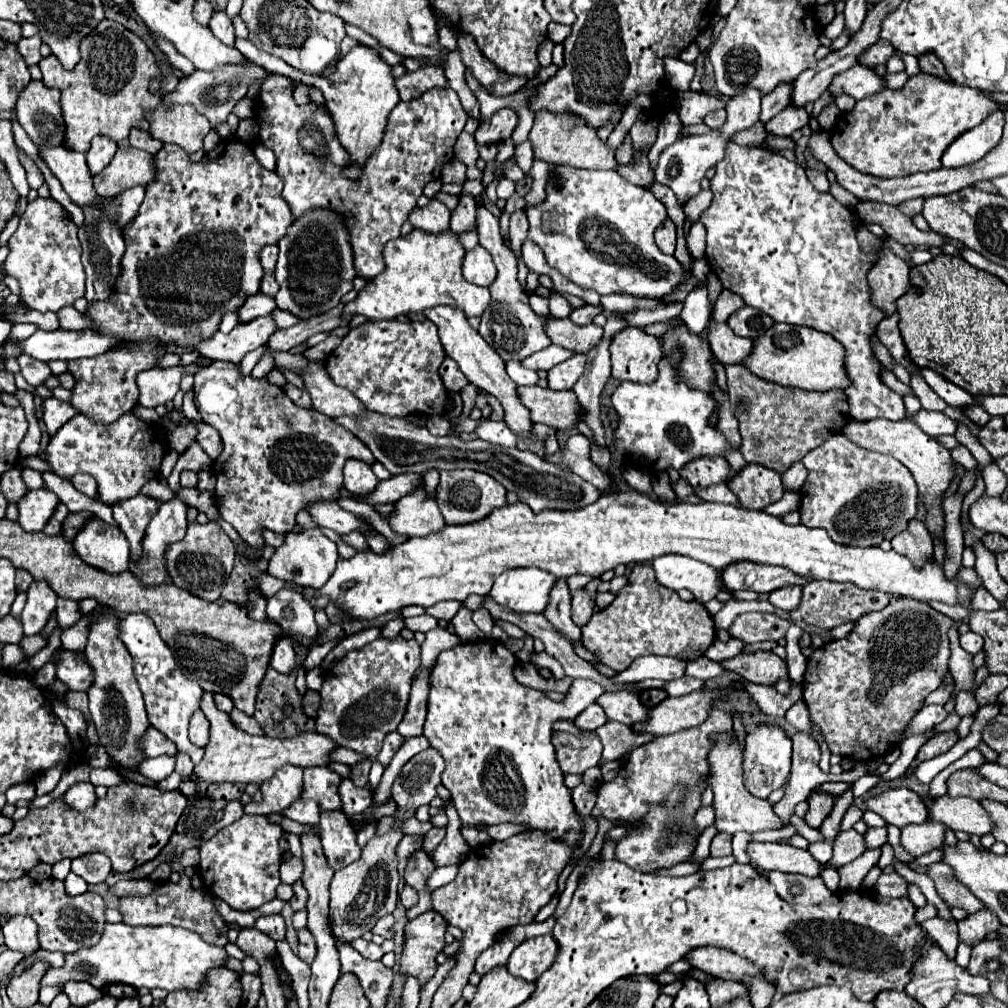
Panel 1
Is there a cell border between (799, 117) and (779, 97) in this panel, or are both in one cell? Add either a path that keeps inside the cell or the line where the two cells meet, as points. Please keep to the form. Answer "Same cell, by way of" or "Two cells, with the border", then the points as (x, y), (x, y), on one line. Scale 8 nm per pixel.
Two cells, with the border (765, 124), (767, 123), (767, 121), (770, 121), (773, 117), (775, 117), (775, 115), (778, 115), (785, 107), (787, 107), (787, 105), (791, 104)

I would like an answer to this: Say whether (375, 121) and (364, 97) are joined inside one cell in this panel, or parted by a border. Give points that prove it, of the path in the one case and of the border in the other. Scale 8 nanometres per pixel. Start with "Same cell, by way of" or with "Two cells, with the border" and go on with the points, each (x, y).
Same cell, by way of (365, 109)

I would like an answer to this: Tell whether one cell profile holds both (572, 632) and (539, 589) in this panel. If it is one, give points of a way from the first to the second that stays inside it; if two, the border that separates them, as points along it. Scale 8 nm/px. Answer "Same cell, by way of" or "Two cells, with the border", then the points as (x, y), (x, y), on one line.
Two cells, with the border (543, 614), (543, 611), (546, 609), (547, 603), (549, 602), (551, 589), (554, 588), (554, 584), (558, 581), (558, 578)

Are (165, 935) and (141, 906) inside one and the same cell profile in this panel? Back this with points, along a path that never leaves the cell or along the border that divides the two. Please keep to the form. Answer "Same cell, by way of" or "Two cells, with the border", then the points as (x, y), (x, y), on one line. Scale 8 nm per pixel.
Two cells, with the border (122, 922), (132, 926), (156, 927), (168, 924), (177, 926), (198, 933), (203, 938), (203, 941), (206, 941), (209, 945), (225, 948)

